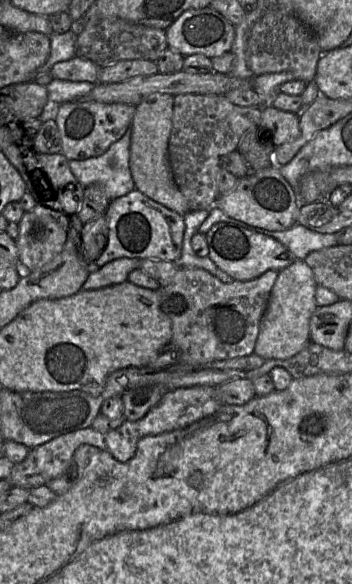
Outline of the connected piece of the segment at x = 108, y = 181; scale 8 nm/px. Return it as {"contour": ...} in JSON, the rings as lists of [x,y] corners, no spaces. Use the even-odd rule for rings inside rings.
{"contour":[[[131,125],[125,134],[100,156],[69,160],[69,166],[79,182],[87,186],[99,183],[110,200],[135,189],[130,171]]]}

